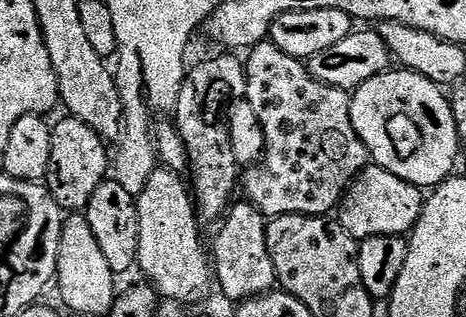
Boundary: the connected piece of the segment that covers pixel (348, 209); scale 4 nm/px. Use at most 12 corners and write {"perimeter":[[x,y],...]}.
{"perimeter":[[367,165],[345,191],[339,222],[358,241],[408,236],[426,196]]}

